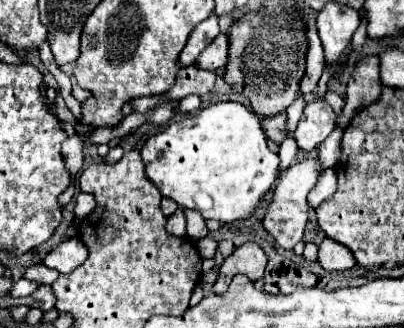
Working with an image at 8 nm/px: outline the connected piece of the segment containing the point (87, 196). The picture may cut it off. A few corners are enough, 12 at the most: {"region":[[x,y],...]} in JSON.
{"region":[[80,193],[76,199],[74,215],[84,219],[92,207],[96,197],[92,193]]}

